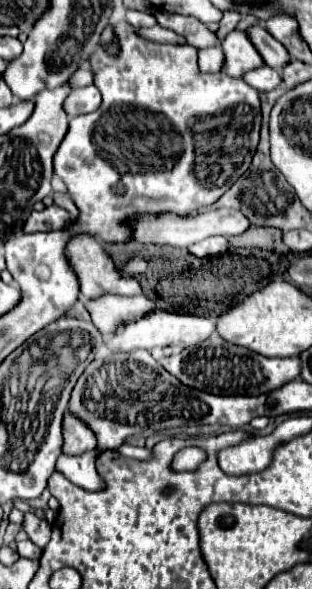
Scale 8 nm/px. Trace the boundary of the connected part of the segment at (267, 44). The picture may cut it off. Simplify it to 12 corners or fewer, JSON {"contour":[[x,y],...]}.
{"contour":[[261,24],[247,32],[269,68],[281,72],[289,62],[281,46]]}

